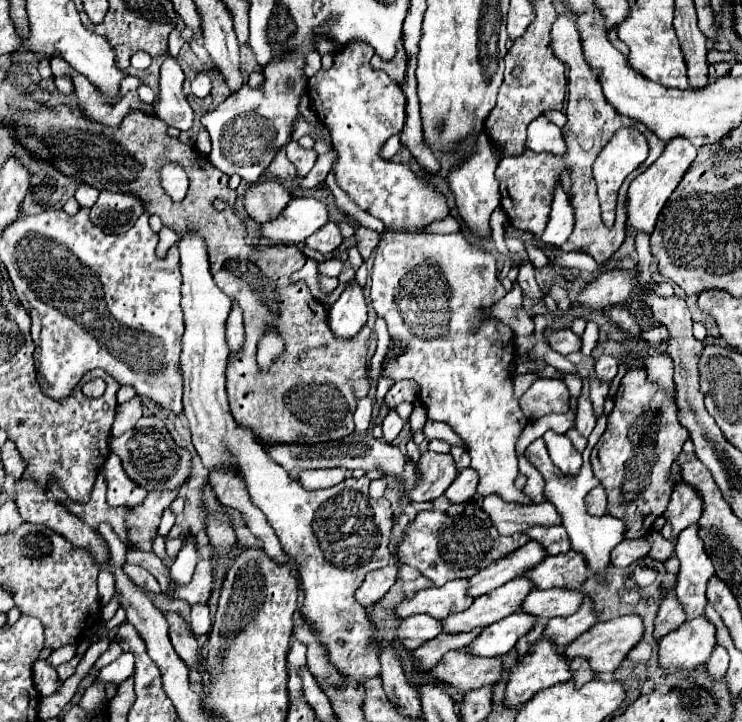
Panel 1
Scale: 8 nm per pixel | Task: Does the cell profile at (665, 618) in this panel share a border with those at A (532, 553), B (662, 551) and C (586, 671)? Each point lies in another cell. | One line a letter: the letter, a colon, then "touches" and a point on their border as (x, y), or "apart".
A: apart
B: apart
C: apart

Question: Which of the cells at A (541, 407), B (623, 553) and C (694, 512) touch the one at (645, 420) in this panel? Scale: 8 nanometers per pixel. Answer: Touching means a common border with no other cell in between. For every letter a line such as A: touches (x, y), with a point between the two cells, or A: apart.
A: apart
B: touches (636, 537)
C: touches (669, 499)

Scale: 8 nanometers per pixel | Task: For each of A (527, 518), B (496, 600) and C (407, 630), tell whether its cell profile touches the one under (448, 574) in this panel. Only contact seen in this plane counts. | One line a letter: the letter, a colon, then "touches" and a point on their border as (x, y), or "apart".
A: touches (495, 525)
B: apart
C: apart

